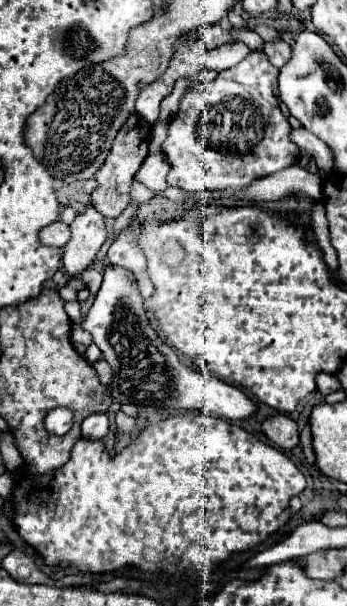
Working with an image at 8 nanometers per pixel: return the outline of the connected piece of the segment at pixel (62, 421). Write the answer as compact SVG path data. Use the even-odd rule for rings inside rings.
M53 409L47 415L47 431L53 435L65 435L69 427L69 411L67 409Z

